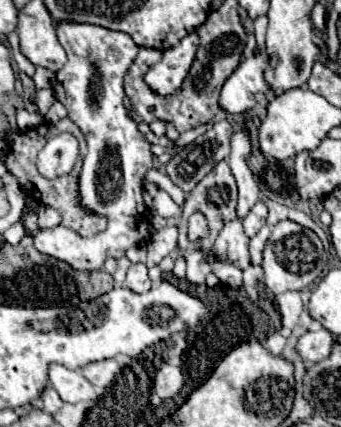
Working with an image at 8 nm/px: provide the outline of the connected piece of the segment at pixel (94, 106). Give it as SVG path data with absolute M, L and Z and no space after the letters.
M60 23L56 31L68 61L56 73L54 95L88 141L88 153L78 177L80 205L86 211L104 217L108 225L102 233L86 239L58 225L36 235L36 249L68 263L76 271L98 271L106 259L120 259L128 247L140 245L151 236L148 207L142 199L142 179L152 167L152 153L150 143L138 131L138 125L126 109L130 101L122 89L124 75L138 55L138 45L130 35L98 25Z

